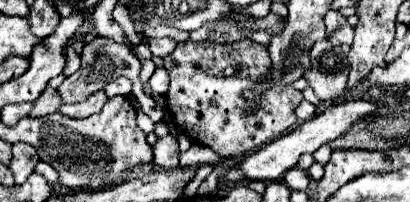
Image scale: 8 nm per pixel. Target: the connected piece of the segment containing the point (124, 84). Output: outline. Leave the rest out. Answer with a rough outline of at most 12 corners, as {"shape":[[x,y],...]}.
{"shape":[[126,77],[104,87],[106,97],[130,95],[132,83]]}

